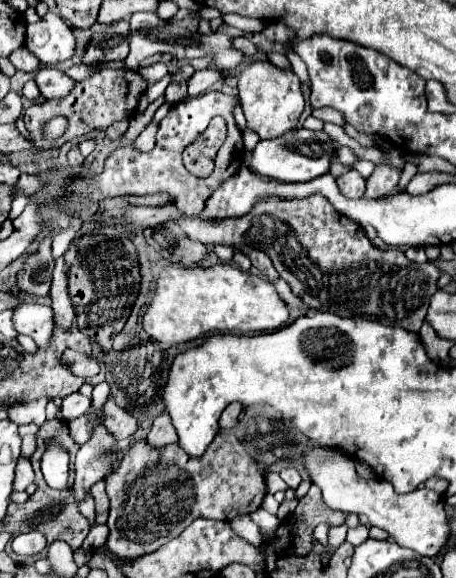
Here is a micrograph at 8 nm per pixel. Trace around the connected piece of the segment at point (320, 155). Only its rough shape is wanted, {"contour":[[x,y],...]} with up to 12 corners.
{"contour":[[293,129],[259,141],[251,167],[281,183],[329,171],[339,143]]}

